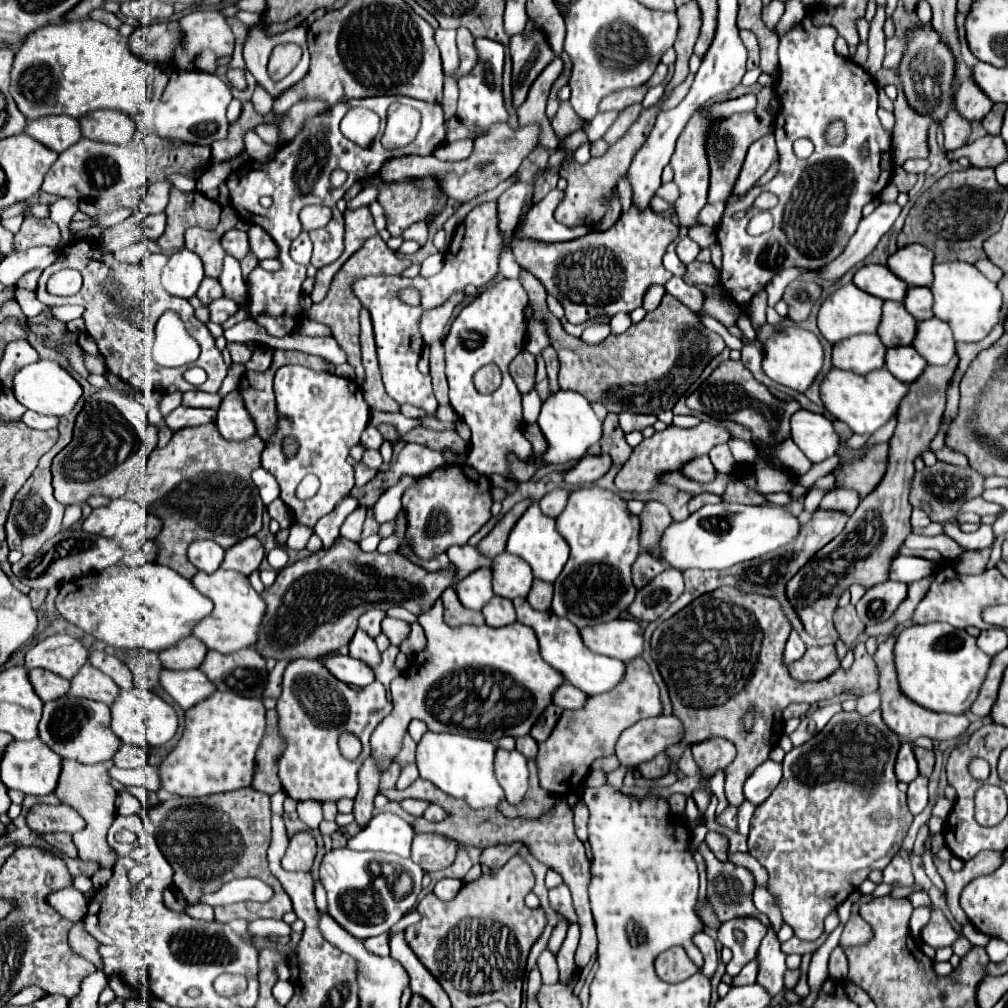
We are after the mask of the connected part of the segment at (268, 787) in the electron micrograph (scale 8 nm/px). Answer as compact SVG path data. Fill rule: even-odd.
M276 711L266 713L266 737L262 739L258 751L256 751L256 773L252 787L258 791L264 791L268 795L274 795L280 791L280 779L276 773L276 759L280 757L280 751L284 749L284 741L278 735L278 719Z

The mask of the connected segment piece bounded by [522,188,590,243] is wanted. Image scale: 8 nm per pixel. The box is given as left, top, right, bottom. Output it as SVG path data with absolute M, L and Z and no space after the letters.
M556 188L551 190L540 203L536 203L526 215L526 221L522 227L524 235L546 243L572 241L586 235L590 231L588 227L564 227L554 219L554 209L562 201L562 197L564 197L564 191Z

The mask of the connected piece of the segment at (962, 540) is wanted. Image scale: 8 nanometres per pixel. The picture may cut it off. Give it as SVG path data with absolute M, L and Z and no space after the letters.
M946 523L946 525L942 525L942 527L944 527L944 533L952 533L952 537L954 537L964 549L986 549L986 547L992 545L992 543L988 543L988 541L994 539L990 525L980 525L980 529L974 531L974 533L962 533L956 523Z

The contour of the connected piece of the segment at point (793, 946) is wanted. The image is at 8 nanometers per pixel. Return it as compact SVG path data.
M824 932L820 938L814 942L803 941L798 939L798 937L792 937L790 941L782 943L782 945L780 945L780 949L782 949L786 955L790 955L790 953L798 953L798 955L803 956L807 953L814 953L824 944L828 936L829 935Z

